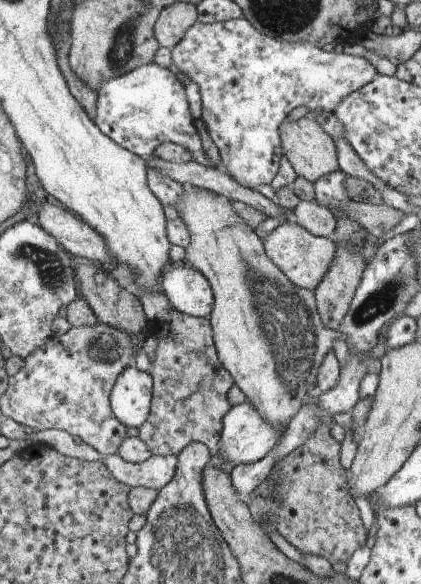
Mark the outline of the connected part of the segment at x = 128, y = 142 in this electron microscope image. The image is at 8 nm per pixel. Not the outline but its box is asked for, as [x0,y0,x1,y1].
[96,63,214,167]

